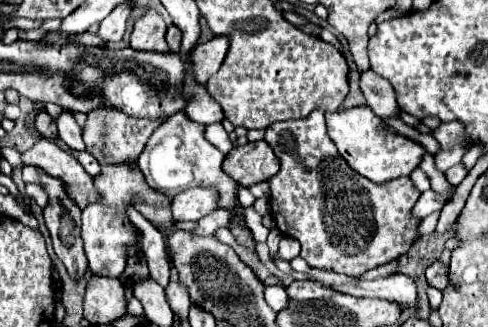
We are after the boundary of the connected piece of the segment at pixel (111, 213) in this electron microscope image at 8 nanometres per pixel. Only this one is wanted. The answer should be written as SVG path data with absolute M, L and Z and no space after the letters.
M106 165L102 167L102 175L94 178L94 185L102 193L102 199L86 207L81 214L81 238L90 263L90 273L100 277L122 277L126 267L126 245L140 245L140 235L136 235L136 227L126 215L126 207L132 205L132 197L136 195L150 205L170 205L170 201L160 191L148 187L138 167Z

